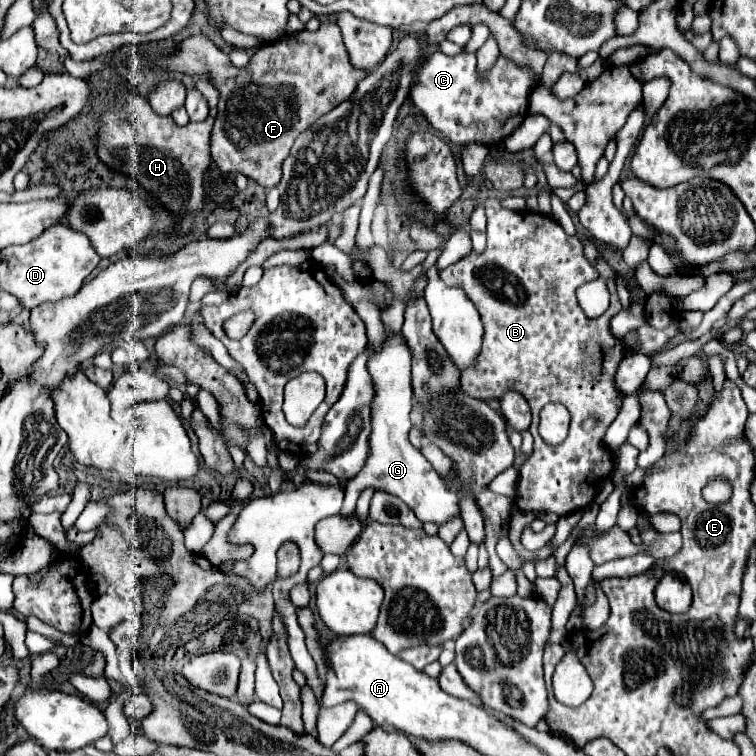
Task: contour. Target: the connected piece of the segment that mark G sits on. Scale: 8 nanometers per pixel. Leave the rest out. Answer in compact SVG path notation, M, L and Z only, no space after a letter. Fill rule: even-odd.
M385 330L385 342L379 352L373 352L367 360L367 372L373 380L375 396L371 400L371 434L369 434L369 454L363 470L351 478L345 486L345 502L341 516L349 518L355 512L355 502L365 488L383 488L389 494L401 498L419 520L449 520L459 516L457 500L459 494L449 492L443 478L433 472L427 458L409 442L411 420L409 412L413 408L411 390L411 350L401 332Z

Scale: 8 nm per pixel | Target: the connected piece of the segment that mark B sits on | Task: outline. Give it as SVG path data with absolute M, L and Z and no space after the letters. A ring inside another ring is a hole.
M486 200L487 248L479 254L471 250L465 258L441 270L439 276L445 284L455 284L465 290L469 300L481 314L483 320L483 346L471 368L461 372L461 390L463 394L479 400L501 398L507 390L517 390L525 396L533 412L531 434L535 438L531 458L519 470L519 484L515 504L521 512L555 512L559 516L583 510L589 506L595 486L601 478L609 478L613 472L613 458L603 446L603 436L609 424L617 418L617 412L623 402L623 394L615 388L615 370L619 366L621 354L625 356L623 340L617 340L611 334L611 318L621 310L617 298L615 282L609 278L607 286L611 292L609 310L589 320L577 304L575 290L591 280L597 280L597 270L583 258L581 242L575 236L567 236L565 230L551 216L533 214L533 212L513 212L505 210L499 200ZM547 402L563 404L571 414L571 428L565 442L549 446L539 438L539 412Z

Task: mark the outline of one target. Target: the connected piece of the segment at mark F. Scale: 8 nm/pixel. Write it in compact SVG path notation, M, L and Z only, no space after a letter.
M323 22L319 30L299 30L293 34L283 36L275 44L261 46L253 56L249 66L237 70L229 66L227 54L223 54L207 36L197 34L183 40L173 54L167 58L161 58L157 62L145 64L145 58L141 54L131 54L123 62L131 72L141 76L145 80L151 76L151 72L181 72L187 76L207 78L211 84L219 90L219 106L217 106L217 118L211 132L211 156L221 172L241 172L255 180L257 184L271 188L277 186L281 180L281 164L289 156L289 150L295 142L295 138L311 128L321 116L325 116L329 110L333 110L337 104L345 102L357 88L357 84L369 76L369 70L357 68L351 64L347 48L341 38L341 30L337 24Z

